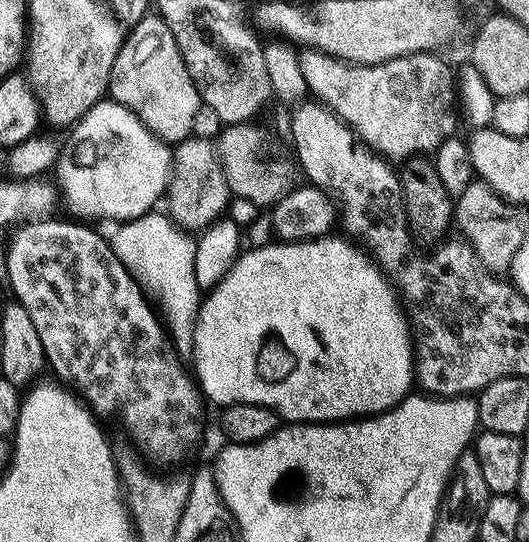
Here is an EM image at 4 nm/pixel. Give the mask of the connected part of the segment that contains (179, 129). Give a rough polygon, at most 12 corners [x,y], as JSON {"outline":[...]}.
{"outline":[[141,18],[108,97],[166,144],[192,135],[202,101],[175,36]]}

